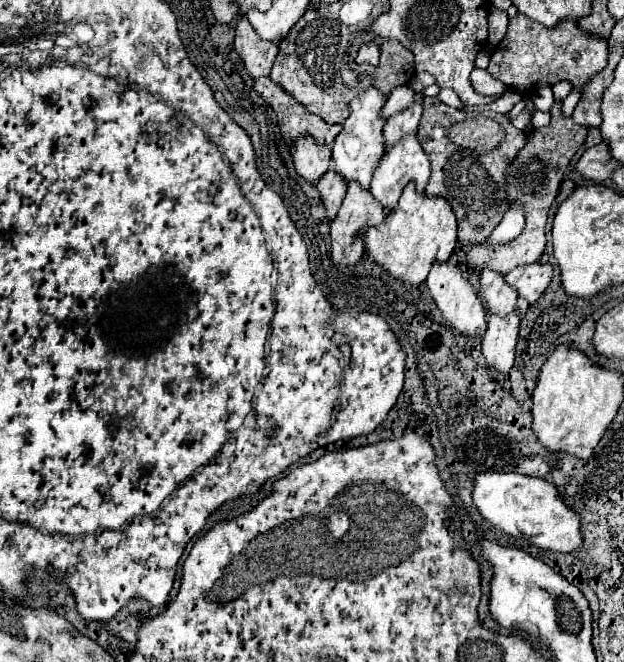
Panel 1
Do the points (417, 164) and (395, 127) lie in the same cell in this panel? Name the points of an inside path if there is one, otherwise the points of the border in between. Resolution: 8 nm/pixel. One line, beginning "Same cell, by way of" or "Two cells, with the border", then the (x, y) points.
Two cells, with the border (385, 152), (387, 152), (388, 150), (392, 150), (392, 148), (397, 143), (400, 143), (401, 139), (404, 139), (406, 136), (417, 135)

